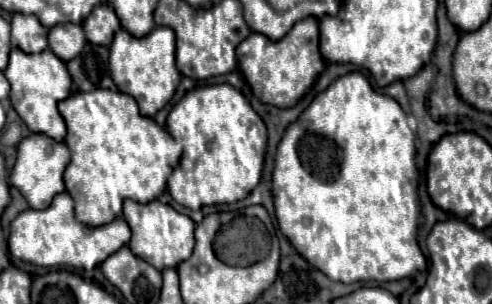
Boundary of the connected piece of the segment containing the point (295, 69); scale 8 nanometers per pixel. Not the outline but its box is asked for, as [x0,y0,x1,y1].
[237,17,325,109]

